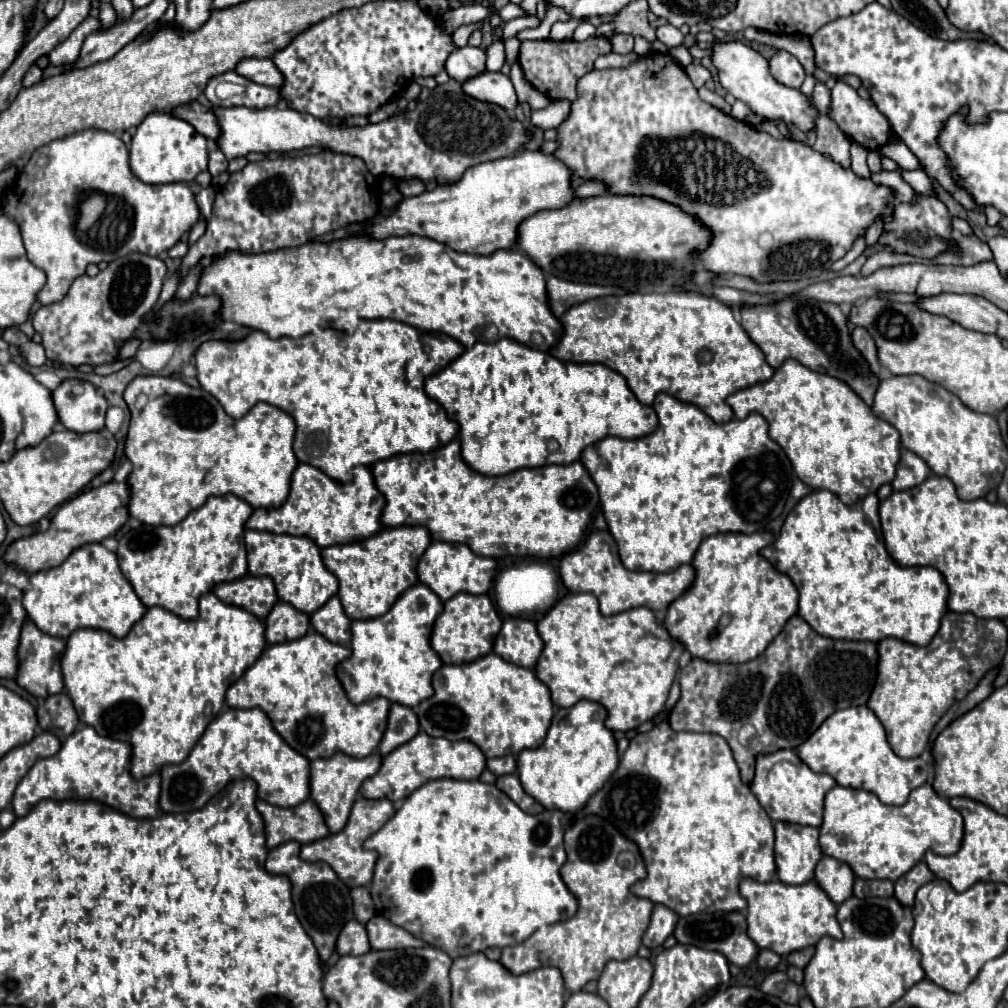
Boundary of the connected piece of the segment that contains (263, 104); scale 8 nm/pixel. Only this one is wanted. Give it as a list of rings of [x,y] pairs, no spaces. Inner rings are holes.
[[[225,72],[221,76],[215,76],[207,88],[205,88],[205,96],[207,100],[211,102],[211,106],[247,106],[247,108],[267,108],[267,106],[275,106],[281,96],[279,96],[279,90],[277,88],[269,88],[269,86],[261,86],[261,84],[255,84],[251,80],[245,80],[243,76],[239,76],[237,72]],[[219,82],[235,82],[235,84],[241,84],[245,90],[237,96],[231,96],[227,100],[219,100],[215,96],[215,88]]]

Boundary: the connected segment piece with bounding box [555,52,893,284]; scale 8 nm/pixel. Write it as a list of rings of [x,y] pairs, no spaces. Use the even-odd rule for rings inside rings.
[[[649,52],[641,56],[637,62],[629,64],[627,68],[605,68],[605,70],[591,70],[581,80],[577,82],[577,98],[571,102],[571,114],[567,120],[563,120],[557,126],[557,150],[555,158],[559,158],[569,170],[571,178],[585,178],[585,180],[597,180],[605,184],[607,194],[621,194],[621,196],[651,196],[663,202],[669,202],[689,216],[697,218],[709,232],[711,232],[711,242],[707,244],[705,250],[697,250],[691,254],[693,262],[703,266],[705,270],[713,274],[739,274],[753,278],[755,282],[777,282],[777,280],[801,280],[801,278],[817,278],[821,272],[829,270],[833,262],[845,256],[849,252],[851,244],[855,242],[857,236],[861,236],[871,222],[883,214],[885,220],[889,220],[893,212],[893,192],[885,186],[875,184],[873,180],[863,180],[853,174],[853,170],[845,170],[839,164],[833,164],[829,156],[815,152],[809,146],[803,146],[795,140],[777,140],[769,136],[767,132],[759,132],[753,126],[735,120],[733,116],[727,116],[719,108],[703,102],[697,94],[697,88],[689,80],[685,68],[677,64],[669,54],[661,52]]]

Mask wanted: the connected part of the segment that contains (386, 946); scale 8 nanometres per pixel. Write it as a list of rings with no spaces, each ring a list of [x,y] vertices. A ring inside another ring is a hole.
[[[375,916],[365,924],[369,932],[369,942],[373,950],[393,950],[393,948],[421,948],[427,946],[423,940],[415,938],[401,926],[393,924],[385,916]]]

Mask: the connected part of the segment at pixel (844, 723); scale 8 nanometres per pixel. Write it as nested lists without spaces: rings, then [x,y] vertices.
[[[867,706],[845,708],[833,712],[813,736],[797,748],[799,758],[813,770],[825,772],[837,780],[839,786],[861,788],[877,794],[883,804],[905,804],[911,790],[919,788],[929,778],[929,758],[899,758],[885,738],[885,728]]]

